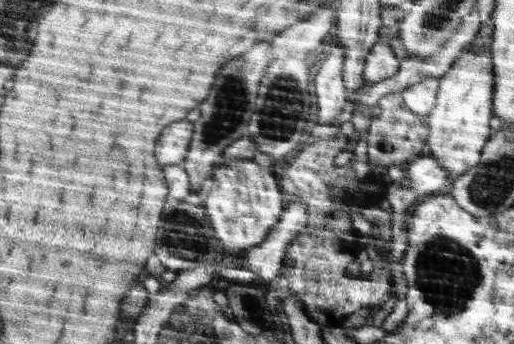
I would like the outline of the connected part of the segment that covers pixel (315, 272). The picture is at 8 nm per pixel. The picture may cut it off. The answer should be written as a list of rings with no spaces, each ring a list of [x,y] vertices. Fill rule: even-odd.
[[[338,132],[336,138],[329,140],[318,139],[314,144],[308,144],[302,148],[302,152],[288,166],[278,173],[278,182],[282,184],[282,192],[287,198],[304,198],[308,206],[308,225],[302,229],[300,236],[292,239],[287,246],[285,258],[286,271],[280,272],[277,276],[264,282],[257,278],[256,282],[263,289],[263,294],[268,302],[269,312],[272,318],[278,316],[278,306],[283,306],[282,302],[286,298],[296,298],[306,313],[306,316],[320,328],[326,328],[326,318],[328,327],[342,326],[346,318],[357,313],[357,310],[370,307],[378,308],[380,304],[388,300],[393,294],[392,274],[390,270],[382,270],[382,265],[376,262],[374,271],[364,280],[349,277],[347,267],[355,261],[354,252],[360,248],[358,246],[358,231],[354,229],[350,212],[360,212],[362,204],[366,206],[366,198],[356,198],[354,194],[380,194],[380,200],[384,198],[386,190],[386,180],[379,178],[374,171],[370,171],[367,178],[358,179],[352,164],[336,166],[334,156],[342,152],[342,148],[347,144],[347,136]],[[336,184],[336,192],[342,195],[334,195],[334,198],[342,198],[342,201],[332,201],[332,190],[330,186]],[[328,308],[328,315],[326,315]]]

